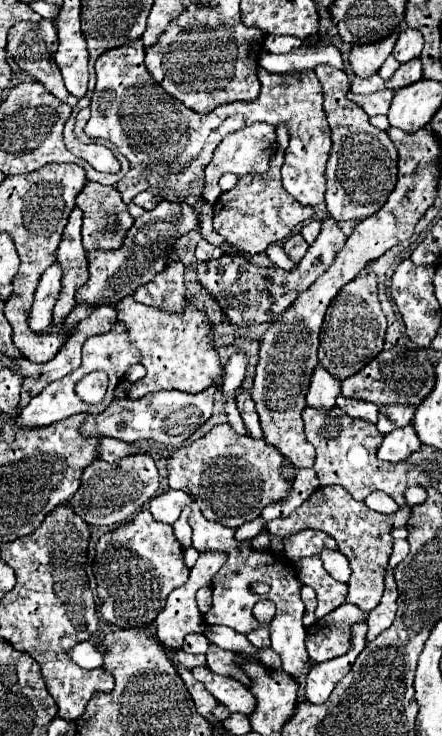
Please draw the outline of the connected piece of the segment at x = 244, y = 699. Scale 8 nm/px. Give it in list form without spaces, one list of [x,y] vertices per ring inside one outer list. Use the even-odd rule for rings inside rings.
[[[194,668],[192,674],[230,712],[242,712],[242,714],[250,716],[256,710],[256,698],[238,680],[234,680],[230,676],[214,674],[214,672],[210,672],[210,668]]]

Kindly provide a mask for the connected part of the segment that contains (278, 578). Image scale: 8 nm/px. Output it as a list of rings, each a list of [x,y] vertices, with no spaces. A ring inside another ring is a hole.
[[[168,490],[156,498],[150,500],[148,510],[154,516],[156,522],[164,522],[164,524],[174,524],[182,510],[190,508],[190,516],[188,522],[192,526],[192,546],[194,550],[202,552],[226,552],[228,560],[224,562],[224,566],[212,576],[212,592],[214,592],[214,602],[212,608],[204,614],[204,622],[206,624],[220,624],[220,626],[228,626],[240,634],[250,634],[258,622],[252,616],[252,608],[260,598],[268,598],[276,604],[276,616],[270,624],[270,636],[272,636],[272,648],[274,652],[278,652],[282,656],[282,668],[284,671],[294,676],[296,684],[298,684],[298,694],[296,694],[296,704],[306,702],[304,696],[304,686],[306,686],[306,674],[310,672],[310,656],[306,652],[304,646],[304,638],[306,638],[306,628],[302,626],[302,616],[304,616],[304,604],[300,598],[300,588],[302,582],[296,576],[296,568],[294,564],[290,564],[284,556],[272,554],[272,552],[262,552],[262,550],[254,550],[250,540],[242,540],[238,542],[234,538],[234,528],[222,526],[218,522],[210,522],[202,516],[198,504],[182,490]],[[254,582],[266,582],[270,586],[270,592],[266,596],[256,596],[250,592],[250,584]]]

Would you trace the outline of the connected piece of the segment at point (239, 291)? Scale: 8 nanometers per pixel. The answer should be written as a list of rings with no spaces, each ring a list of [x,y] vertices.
[[[324,220],[318,240],[308,248],[306,256],[298,264],[298,270],[294,272],[284,272],[280,268],[258,268],[248,260],[242,260],[240,256],[222,256],[218,260],[198,262],[196,282],[210,290],[212,298],[218,302],[230,324],[250,326],[272,322],[296,300],[298,294],[308,290],[314,284],[314,280],[330,268],[342,244],[346,244],[344,232],[336,226],[334,220]]]

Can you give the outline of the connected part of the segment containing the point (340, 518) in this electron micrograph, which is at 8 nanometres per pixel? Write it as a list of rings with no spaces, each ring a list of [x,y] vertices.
[[[324,486],[318,488],[302,506],[298,506],[288,518],[276,518],[268,522],[268,532],[270,532],[270,550],[280,552],[282,550],[282,540],[290,534],[296,534],[298,530],[320,530],[328,536],[332,536],[340,548],[340,552],[348,558],[352,576],[348,580],[348,600],[356,604],[362,612],[370,612],[378,606],[382,598],[382,588],[384,588],[384,572],[386,564],[390,558],[390,530],[398,526],[406,526],[408,522],[410,508],[402,506],[396,514],[378,514],[370,510],[364,502],[356,502],[342,486]]]

